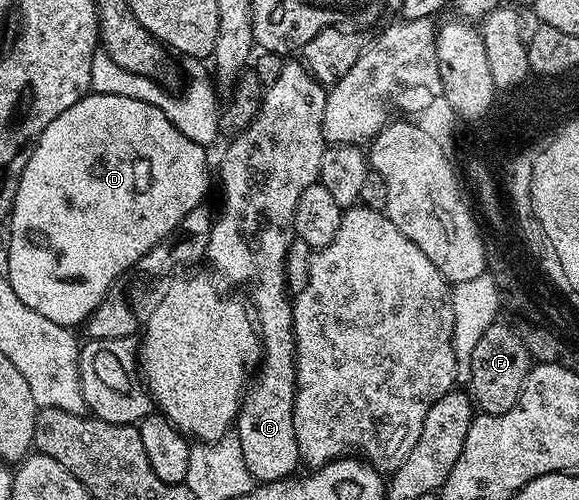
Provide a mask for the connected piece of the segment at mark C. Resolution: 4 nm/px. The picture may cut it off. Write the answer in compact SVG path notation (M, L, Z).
M296 60L284 61L280 75L277 80L273 80L273 84L266 87L263 92L263 102L259 105L259 112L253 124L249 124L247 130L243 130L230 139L231 142L227 146L227 151L223 154L223 159L219 162L219 170L217 166L217 178L223 181L223 207L220 208L219 214L214 215L213 225L211 227L211 235L209 236L209 248L207 249L206 261L211 262L210 269L224 283L232 282L235 286L240 286L244 290L246 301L249 303L250 309L253 311L253 317L257 323L259 331L259 340L261 343L261 361L257 367L257 373L254 375L253 381L248 385L243 402L239 406L239 416L237 419L237 437L241 446L241 453L244 456L245 465L252 474L256 483L262 484L265 482L276 482L282 478L290 478L296 473L295 469L300 469L301 459L299 457L299 449L297 448L297 436L293 430L293 410L295 408L295 393L297 392L297 368L295 367L295 329L293 328L293 314L295 308L293 305L292 295L287 288L287 273L285 272L285 260L292 242L295 241L297 235L295 232L295 213L297 212L297 200L301 200L301 194L305 192L305 188L309 188L314 182L319 181L319 169L321 168L322 154L325 149L325 139L323 136L323 117L325 116L325 100L327 99L328 87L318 82L307 70L302 61Z

